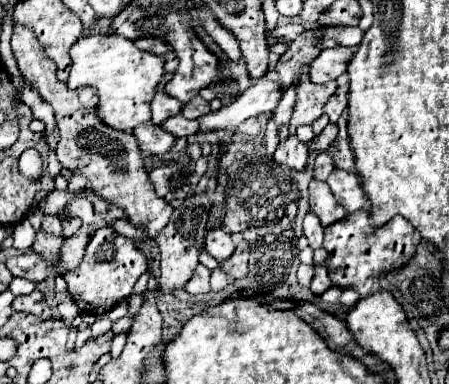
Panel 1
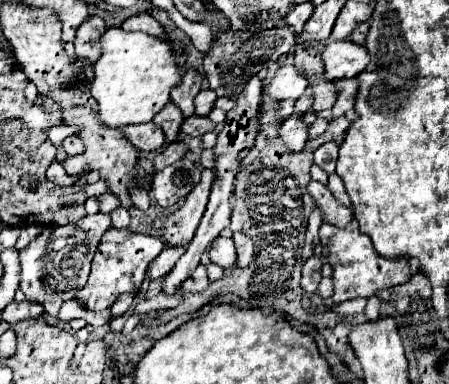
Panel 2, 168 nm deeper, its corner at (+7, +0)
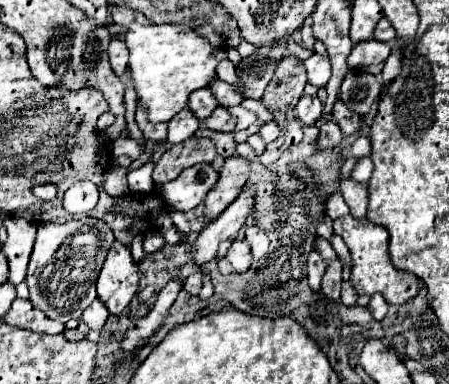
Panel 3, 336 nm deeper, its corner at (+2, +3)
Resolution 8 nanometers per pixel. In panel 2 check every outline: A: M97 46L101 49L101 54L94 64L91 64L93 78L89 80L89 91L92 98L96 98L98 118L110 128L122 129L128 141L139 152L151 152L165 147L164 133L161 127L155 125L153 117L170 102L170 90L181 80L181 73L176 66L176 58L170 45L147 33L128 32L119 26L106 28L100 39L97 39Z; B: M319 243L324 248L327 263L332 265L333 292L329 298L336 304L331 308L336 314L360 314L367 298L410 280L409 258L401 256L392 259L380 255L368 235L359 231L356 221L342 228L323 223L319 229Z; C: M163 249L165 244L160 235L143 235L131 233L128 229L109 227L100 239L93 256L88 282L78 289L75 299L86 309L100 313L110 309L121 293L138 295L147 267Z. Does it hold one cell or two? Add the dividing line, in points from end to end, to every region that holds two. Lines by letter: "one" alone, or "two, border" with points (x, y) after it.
A: two, border (152, 122), (128, 124), (122, 129)
B: two, border (366, 298), (355, 297), (336, 305)
C: one

